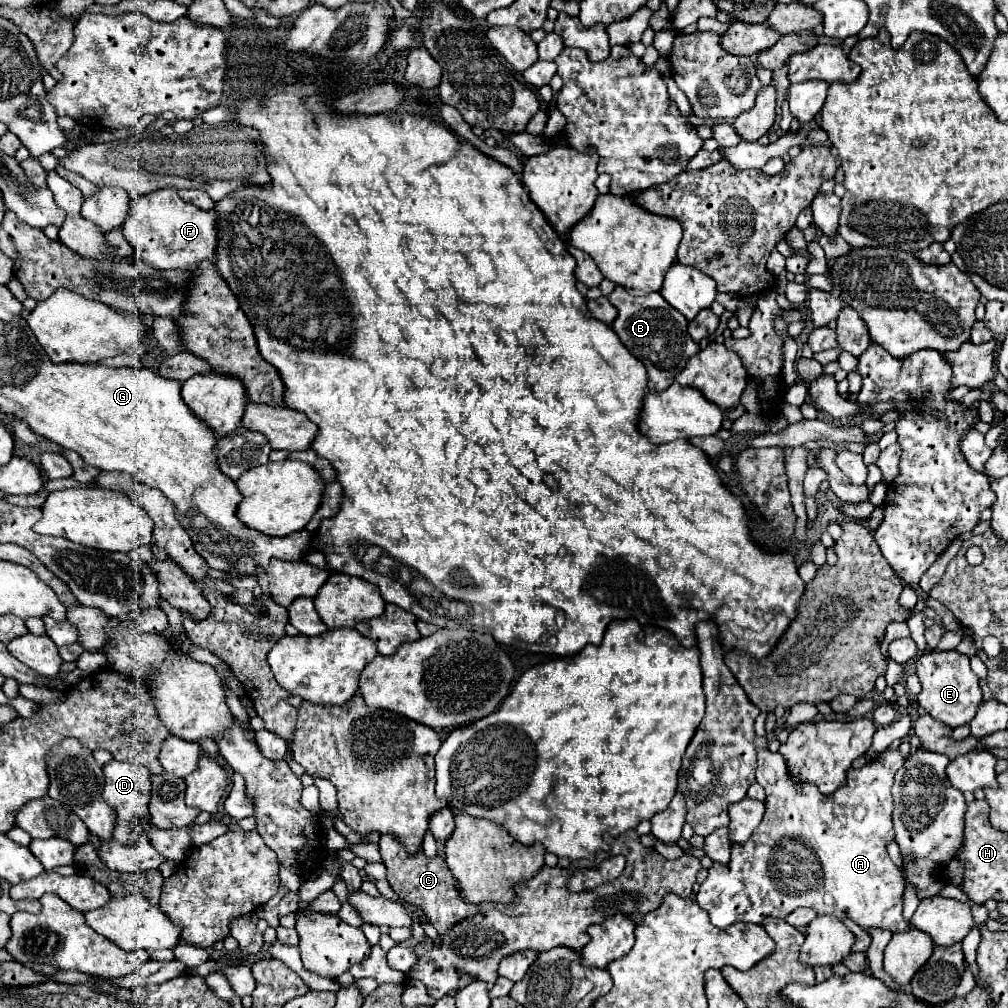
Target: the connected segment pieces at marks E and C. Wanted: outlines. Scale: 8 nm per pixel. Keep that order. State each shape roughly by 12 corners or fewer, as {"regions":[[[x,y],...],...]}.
{"regions":[[[958,650],[916,660],[918,704],[942,724],[970,722],[978,676]],[[382,836],[390,888],[446,934],[478,906],[456,892],[446,862],[410,856]]]}

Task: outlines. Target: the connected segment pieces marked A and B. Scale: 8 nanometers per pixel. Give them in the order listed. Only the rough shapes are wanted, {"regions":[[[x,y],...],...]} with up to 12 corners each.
{"regions":[[[758,750],[766,812],[696,902],[910,930],[884,752],[834,794]],[[616,286],[614,332],[648,370],[648,392],[700,352],[658,292]]]}

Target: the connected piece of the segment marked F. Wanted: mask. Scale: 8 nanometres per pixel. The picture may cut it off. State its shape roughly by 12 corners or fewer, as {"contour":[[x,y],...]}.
{"contour":[[174,188],[130,202],[122,234],[154,268],[218,250],[214,210]]}

